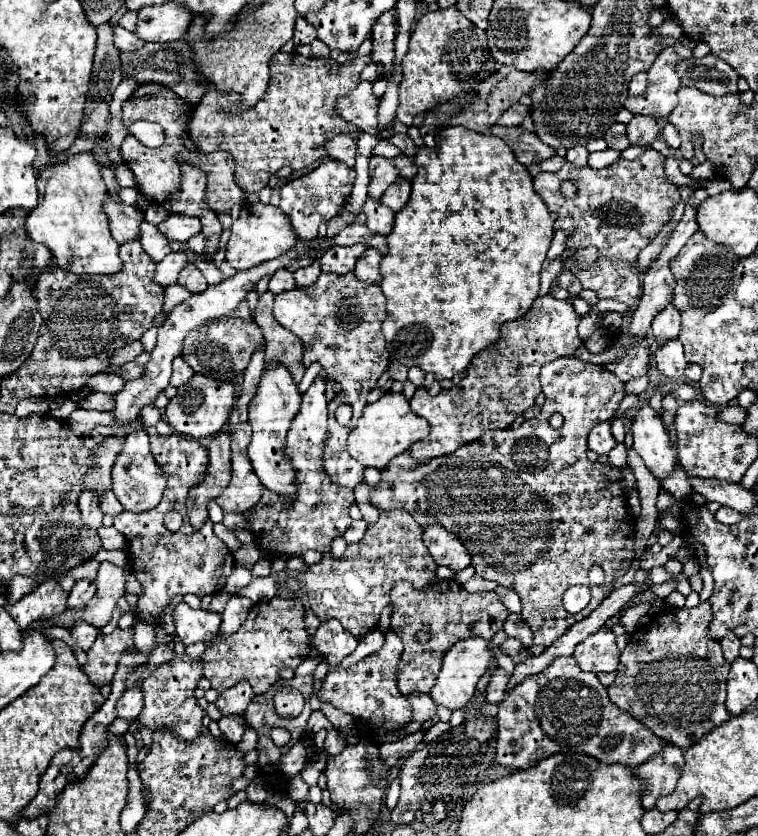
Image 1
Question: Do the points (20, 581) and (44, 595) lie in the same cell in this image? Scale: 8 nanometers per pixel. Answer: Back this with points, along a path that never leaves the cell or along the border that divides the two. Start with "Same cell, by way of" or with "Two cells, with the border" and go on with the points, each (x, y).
Two cells, with the border (7, 605), (14, 604), (15, 602), (18, 602), (21, 598), (23, 598), (23, 596), (31, 594), (32, 591), (35, 591), (38, 588), (39, 584)

